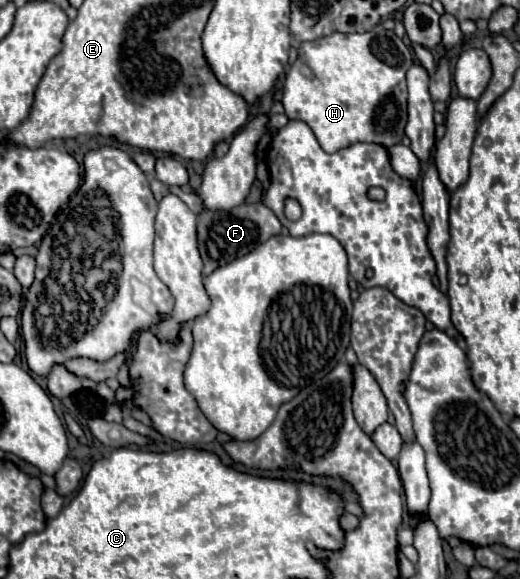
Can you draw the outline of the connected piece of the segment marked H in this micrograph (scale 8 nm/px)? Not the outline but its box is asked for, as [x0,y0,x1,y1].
[282,25,412,153]

